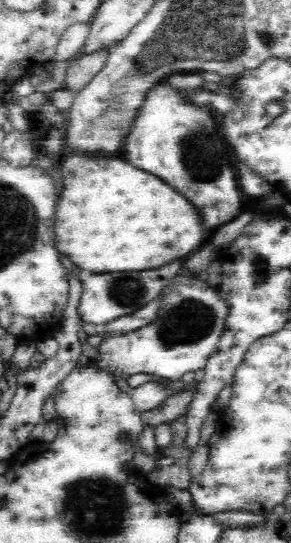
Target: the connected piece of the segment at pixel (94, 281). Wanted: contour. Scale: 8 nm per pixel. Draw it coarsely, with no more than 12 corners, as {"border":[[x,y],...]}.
{"border":[[187,258],[81,282],[83,322],[105,325],[161,294]]}

